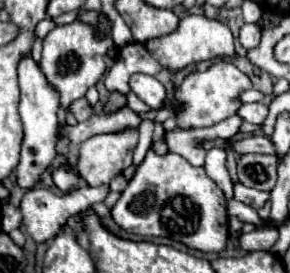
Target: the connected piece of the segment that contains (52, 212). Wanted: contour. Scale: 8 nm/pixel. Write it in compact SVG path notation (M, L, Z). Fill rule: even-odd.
M34 186L30 190L26 190L22 202L20 202L20 212L22 212L22 218L24 218L24 228L26 232L36 240L36 242L46 242L48 238L54 238L62 226L68 222L68 218L80 214L84 208L90 208L92 204L98 204L98 202L104 202L106 196L108 196L110 188L108 186L98 186L98 188L80 188L78 192L72 192L72 194L66 194L66 196L58 196L56 192L48 190L48 188L42 188L42 186Z

